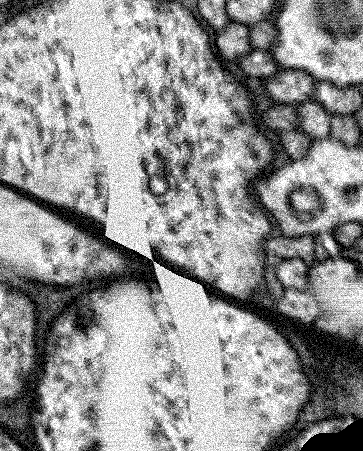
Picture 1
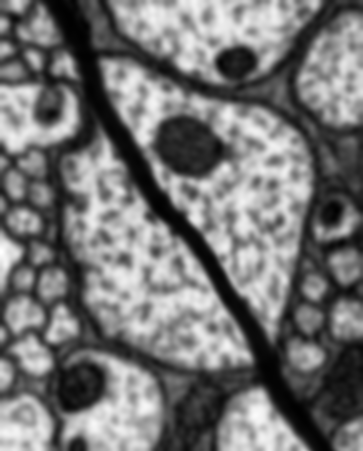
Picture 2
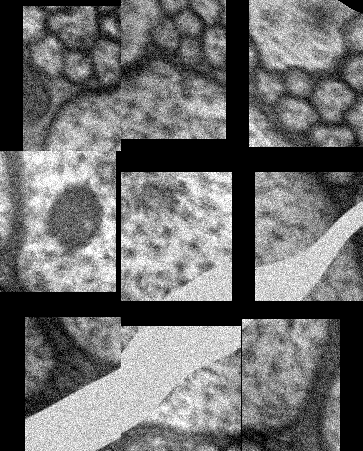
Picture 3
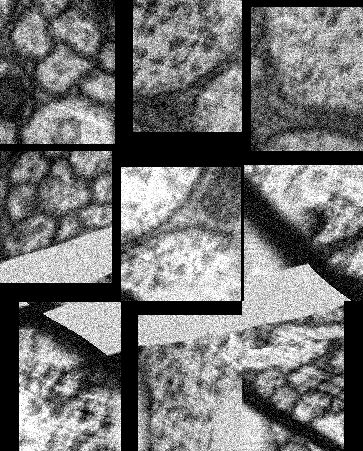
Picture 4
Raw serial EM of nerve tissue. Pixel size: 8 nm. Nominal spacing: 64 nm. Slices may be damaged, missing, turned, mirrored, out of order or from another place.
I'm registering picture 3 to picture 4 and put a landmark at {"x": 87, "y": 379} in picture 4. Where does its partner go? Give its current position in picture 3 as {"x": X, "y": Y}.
{"x": 151, "y": 203}

